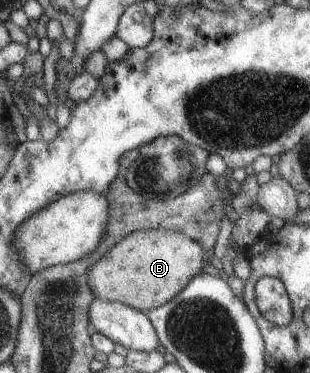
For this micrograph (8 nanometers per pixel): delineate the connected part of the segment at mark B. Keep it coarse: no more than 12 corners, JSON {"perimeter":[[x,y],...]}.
{"perimeter":[[141,229],[96,264],[98,300],[150,312],[202,273],[186,234]]}

